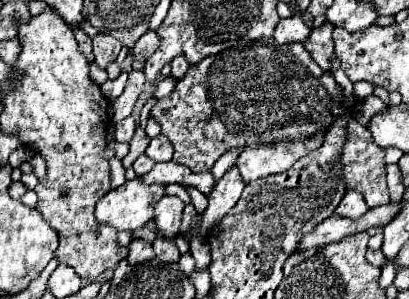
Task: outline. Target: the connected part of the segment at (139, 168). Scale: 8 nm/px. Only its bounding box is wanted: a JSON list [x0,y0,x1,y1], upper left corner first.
[134,155,154,175]

